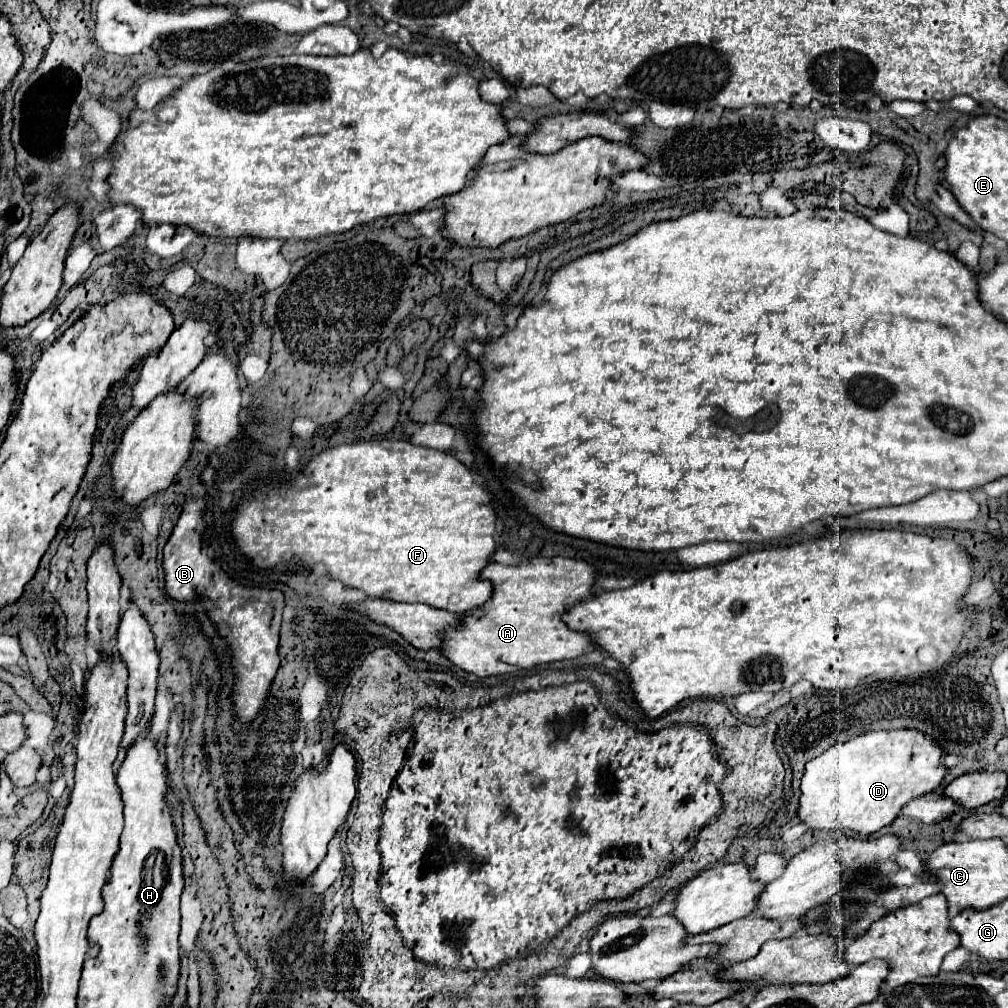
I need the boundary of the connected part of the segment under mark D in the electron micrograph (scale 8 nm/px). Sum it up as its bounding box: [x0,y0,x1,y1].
[798,729,946,835]

